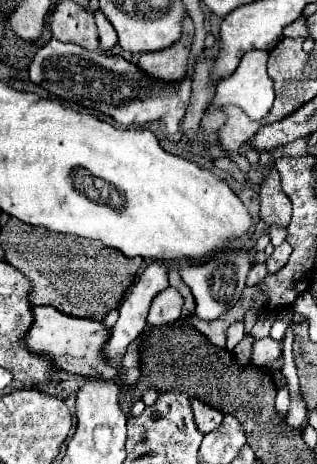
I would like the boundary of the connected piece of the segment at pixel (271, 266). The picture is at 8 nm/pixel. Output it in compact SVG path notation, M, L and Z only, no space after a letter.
M283 242L281 246L277 246L277 248L273 250L271 258L267 260L267 270L269 270L271 274L275 274L277 270L281 270L281 268L285 266L285 258L289 258L289 256L291 256L291 246L289 246L287 242Z

